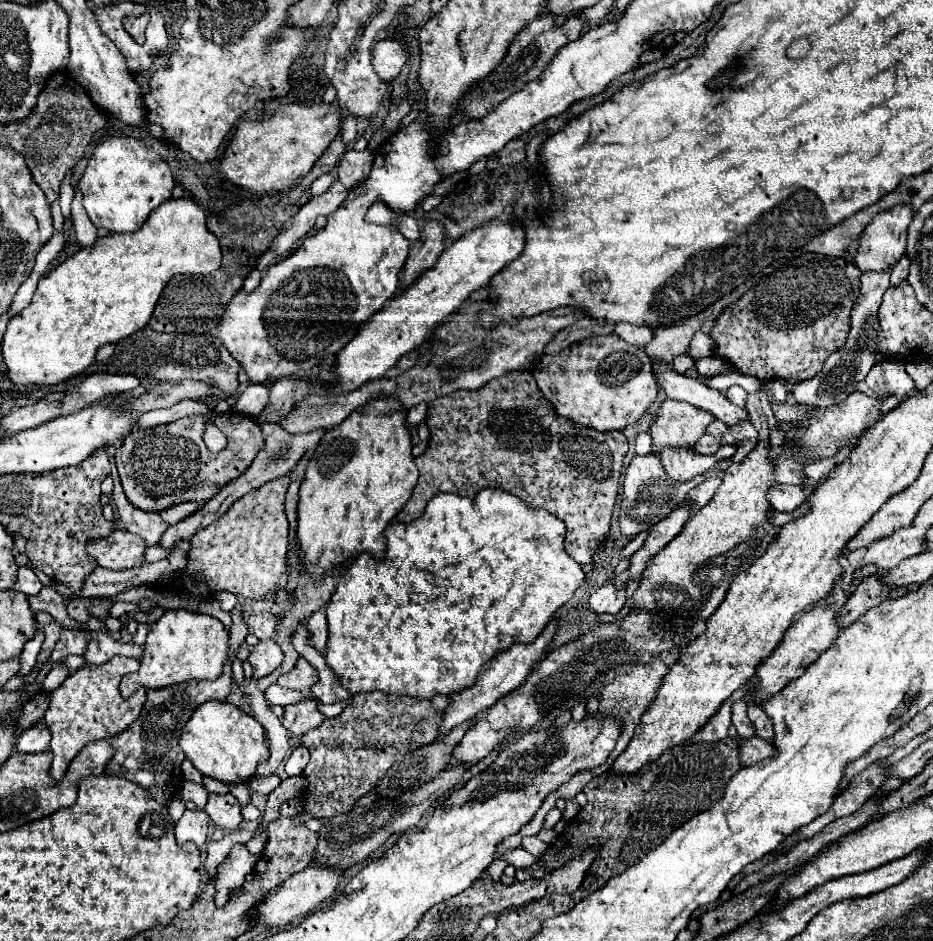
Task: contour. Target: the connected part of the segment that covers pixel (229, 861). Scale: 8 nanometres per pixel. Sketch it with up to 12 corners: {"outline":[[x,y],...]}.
{"outline":[[235,844],[217,866],[215,906],[223,908],[233,890],[253,872],[257,856]]}

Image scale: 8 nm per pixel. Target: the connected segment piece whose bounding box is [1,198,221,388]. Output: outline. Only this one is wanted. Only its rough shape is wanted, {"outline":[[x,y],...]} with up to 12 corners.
{"outline":[[193,198],[39,280],[1,340],[53,386],[141,330],[175,274],[221,266]]}

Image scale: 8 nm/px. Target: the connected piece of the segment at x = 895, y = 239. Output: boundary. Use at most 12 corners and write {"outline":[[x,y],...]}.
{"outline":[[907,204],[881,212],[863,230],[853,264],[891,270],[905,254]]}

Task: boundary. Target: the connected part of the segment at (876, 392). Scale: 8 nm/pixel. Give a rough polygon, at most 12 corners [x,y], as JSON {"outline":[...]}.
{"outline":[[883,360],[859,384],[871,398],[907,396],[905,364]]}

